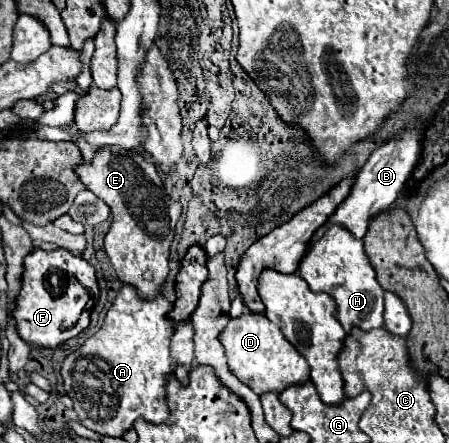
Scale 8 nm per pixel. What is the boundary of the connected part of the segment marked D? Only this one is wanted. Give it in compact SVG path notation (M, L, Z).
M245 310L239 318L231 318L229 324L219 334L221 344L225 346L229 370L245 382L253 392L281 392L291 384L301 384L309 380L309 364L297 352L297 348L283 336L283 332L273 326L263 314Z

